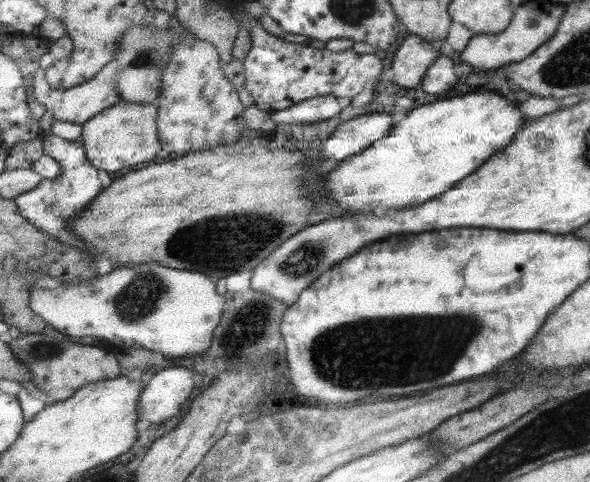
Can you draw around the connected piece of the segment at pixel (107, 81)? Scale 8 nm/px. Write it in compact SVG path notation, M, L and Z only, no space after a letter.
M133 25L123 32L121 45L119 49L116 49L112 61L109 61L94 78L90 78L88 82L79 83L68 91L60 91L48 83L47 69L58 60L66 60L68 54L72 52L72 38L63 35L54 41L50 52L41 60L41 66L34 74L36 100L54 113L54 119L78 123L78 125L87 122L103 109L118 102L152 103L162 85L161 71L170 57L171 43L179 38L178 34L173 29L160 31L155 27Z

